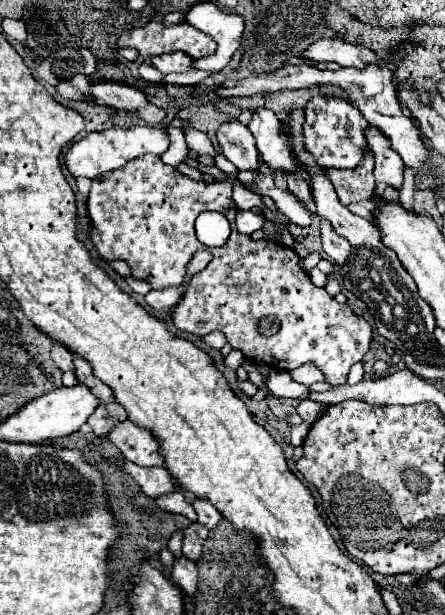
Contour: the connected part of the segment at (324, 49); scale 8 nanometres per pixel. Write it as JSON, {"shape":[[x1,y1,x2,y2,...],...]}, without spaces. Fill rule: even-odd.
{"shape":[[323,38,311,44,299,54,313,62,337,62,341,67,364,68,367,64,377,64,377,54,367,46,349,44,339,38]]}

